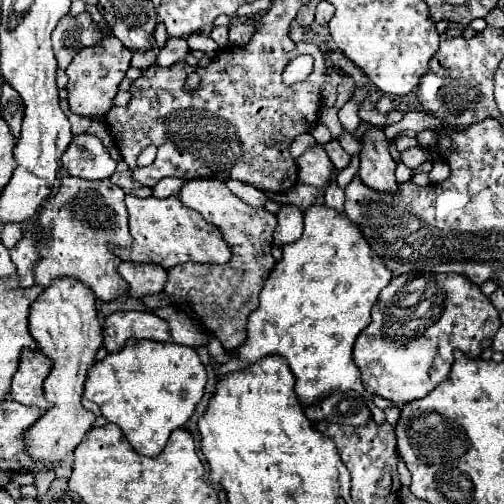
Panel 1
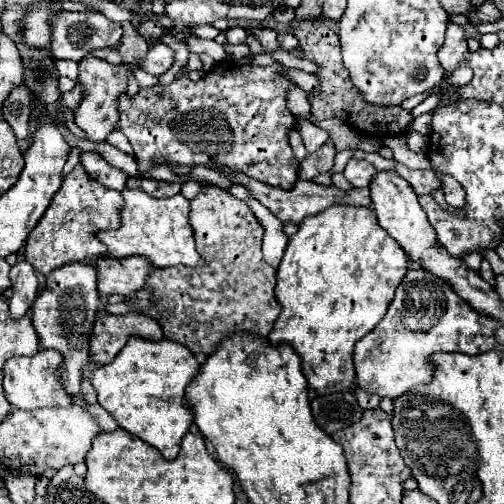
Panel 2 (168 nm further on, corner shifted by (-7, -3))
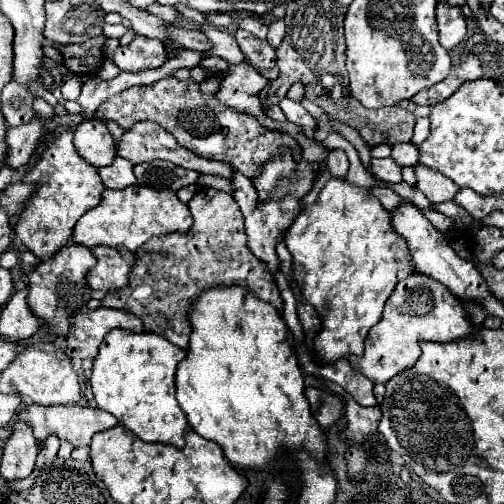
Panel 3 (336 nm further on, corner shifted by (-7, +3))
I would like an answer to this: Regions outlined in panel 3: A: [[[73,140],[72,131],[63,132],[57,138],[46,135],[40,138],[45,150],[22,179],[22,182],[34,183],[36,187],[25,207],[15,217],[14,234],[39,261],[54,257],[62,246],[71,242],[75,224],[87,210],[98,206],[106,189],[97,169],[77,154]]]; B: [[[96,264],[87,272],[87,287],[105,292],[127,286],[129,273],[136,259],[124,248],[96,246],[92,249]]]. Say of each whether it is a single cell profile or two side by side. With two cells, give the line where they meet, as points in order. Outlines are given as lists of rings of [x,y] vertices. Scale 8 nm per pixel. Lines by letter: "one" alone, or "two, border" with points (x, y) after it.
A: one
B: one

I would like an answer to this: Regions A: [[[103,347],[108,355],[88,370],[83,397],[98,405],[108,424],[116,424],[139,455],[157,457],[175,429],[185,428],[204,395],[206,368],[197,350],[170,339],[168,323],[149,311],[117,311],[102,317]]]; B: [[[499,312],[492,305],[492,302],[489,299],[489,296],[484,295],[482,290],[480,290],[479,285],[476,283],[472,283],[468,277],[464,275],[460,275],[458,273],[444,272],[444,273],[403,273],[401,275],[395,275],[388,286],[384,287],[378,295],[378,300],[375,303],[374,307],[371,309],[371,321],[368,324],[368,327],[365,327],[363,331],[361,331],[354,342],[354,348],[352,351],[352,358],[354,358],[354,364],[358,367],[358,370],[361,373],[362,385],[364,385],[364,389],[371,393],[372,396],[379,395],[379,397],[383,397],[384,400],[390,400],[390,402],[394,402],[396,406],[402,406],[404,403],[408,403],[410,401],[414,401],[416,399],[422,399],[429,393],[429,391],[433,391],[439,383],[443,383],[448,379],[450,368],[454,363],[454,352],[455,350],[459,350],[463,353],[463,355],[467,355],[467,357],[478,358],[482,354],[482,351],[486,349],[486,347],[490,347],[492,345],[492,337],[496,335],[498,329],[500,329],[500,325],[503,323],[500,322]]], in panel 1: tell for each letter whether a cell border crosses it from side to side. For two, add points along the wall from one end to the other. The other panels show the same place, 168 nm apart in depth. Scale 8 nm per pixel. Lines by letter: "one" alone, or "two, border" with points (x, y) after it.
A: two, border (171, 340), (156, 341), (131, 337), (119, 350), (108, 354)
B: one

